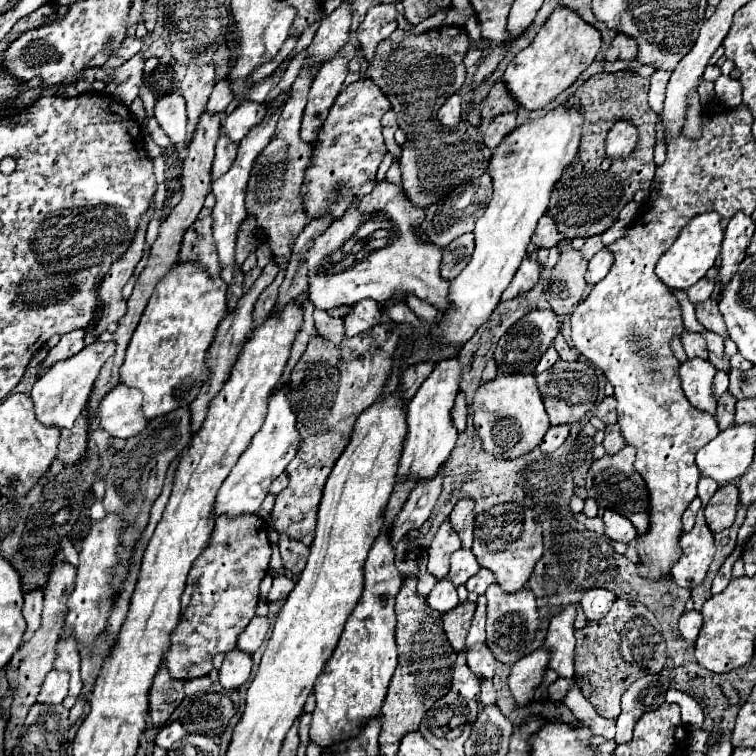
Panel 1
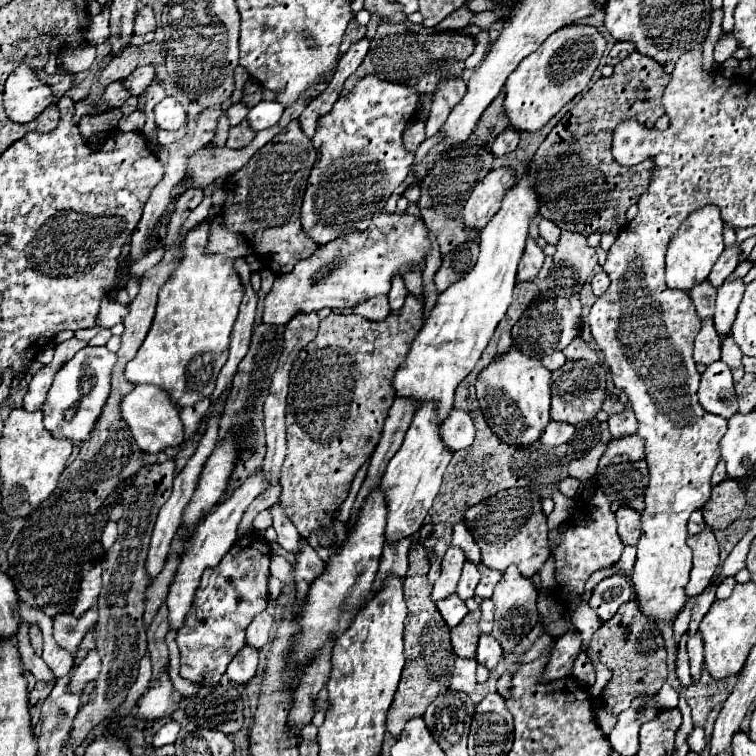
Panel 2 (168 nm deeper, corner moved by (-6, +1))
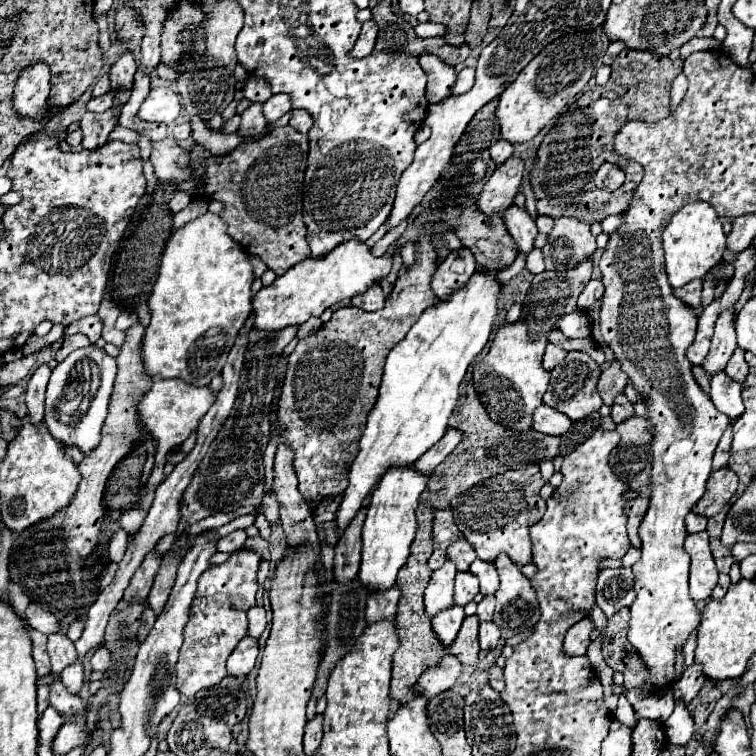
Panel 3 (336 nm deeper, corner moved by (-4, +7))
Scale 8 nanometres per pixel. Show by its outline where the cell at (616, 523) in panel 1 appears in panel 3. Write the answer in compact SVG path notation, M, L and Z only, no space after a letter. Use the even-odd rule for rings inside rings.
M636 497L636 499L628 499L624 511L626 511L626 517L628 517L628 537L630 537L630 543L634 547L640 547L640 537L638 537L638 525L644 517L648 509L648 499L642 499L642 497Z

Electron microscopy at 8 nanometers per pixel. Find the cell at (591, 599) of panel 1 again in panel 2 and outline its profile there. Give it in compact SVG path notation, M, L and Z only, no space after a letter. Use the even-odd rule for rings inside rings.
M612 575L612 577L602 579L596 585L590 597L590 607L598 613L602 621L608 621L612 619L612 615L616 615L618 607L622 603L628 603L630 599L632 599L630 581L622 575Z

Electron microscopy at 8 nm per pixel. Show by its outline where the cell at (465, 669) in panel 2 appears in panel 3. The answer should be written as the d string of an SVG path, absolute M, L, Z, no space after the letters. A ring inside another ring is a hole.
M446 653L438 667L422 673L422 677L416 683L416 691L420 691L426 699L430 699L450 689L460 675L462 675L462 663L452 653Z

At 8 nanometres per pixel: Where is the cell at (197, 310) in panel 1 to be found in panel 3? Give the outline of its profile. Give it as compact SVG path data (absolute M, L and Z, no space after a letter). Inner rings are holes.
M206 213L186 223L182 229L174 231L174 235L170 237L162 253L160 273L148 299L152 319L146 329L144 347L142 347L142 363L144 363L146 375L154 379L178 377L194 387L210 385L212 377L220 375L226 363L226 355L230 353L230 347L234 345L236 333L252 311L252 303L250 303L252 281L254 281L254 273L248 263L248 255L226 233L226 223L222 223L220 215Z

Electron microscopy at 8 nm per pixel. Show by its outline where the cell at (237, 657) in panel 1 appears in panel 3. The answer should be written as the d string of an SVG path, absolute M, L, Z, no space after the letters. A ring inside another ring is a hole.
M244 637L228 657L228 673L234 677L246 677L254 669L256 657L258 641L252 637Z

